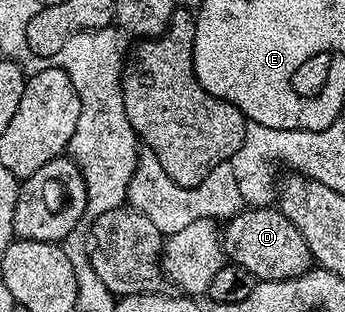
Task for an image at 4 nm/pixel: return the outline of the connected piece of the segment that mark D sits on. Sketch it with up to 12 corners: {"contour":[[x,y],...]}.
{"contour":[[279,208],[227,219],[227,261],[262,282],[314,266],[298,228]]}

